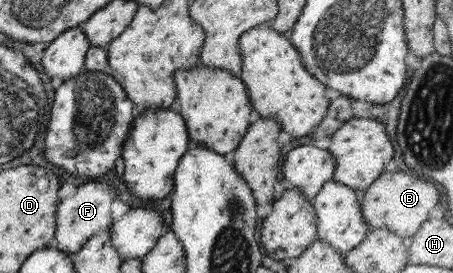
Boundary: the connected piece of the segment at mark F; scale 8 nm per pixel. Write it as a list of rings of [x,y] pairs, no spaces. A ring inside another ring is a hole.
[[[92,179],[78,182],[76,193],[56,206],[54,236],[51,245],[58,251],[73,254],[82,247],[86,240],[89,240],[90,236],[105,232],[115,218],[110,211],[110,205],[114,199],[116,199],[116,191],[108,183]]]

